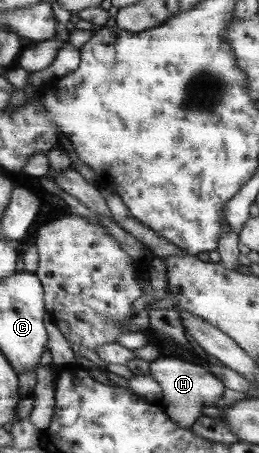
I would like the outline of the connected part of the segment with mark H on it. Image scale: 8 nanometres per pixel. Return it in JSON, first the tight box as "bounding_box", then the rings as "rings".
{"bounding_box":[149,357,225,427],"rings":[[[159,357],[150,362],[149,375],[159,383],[162,389],[161,405],[165,406],[168,415],[183,427],[191,427],[197,418],[203,415],[201,409],[204,405],[216,405],[225,388],[223,382],[215,377],[201,361],[187,363],[183,359]]]}

